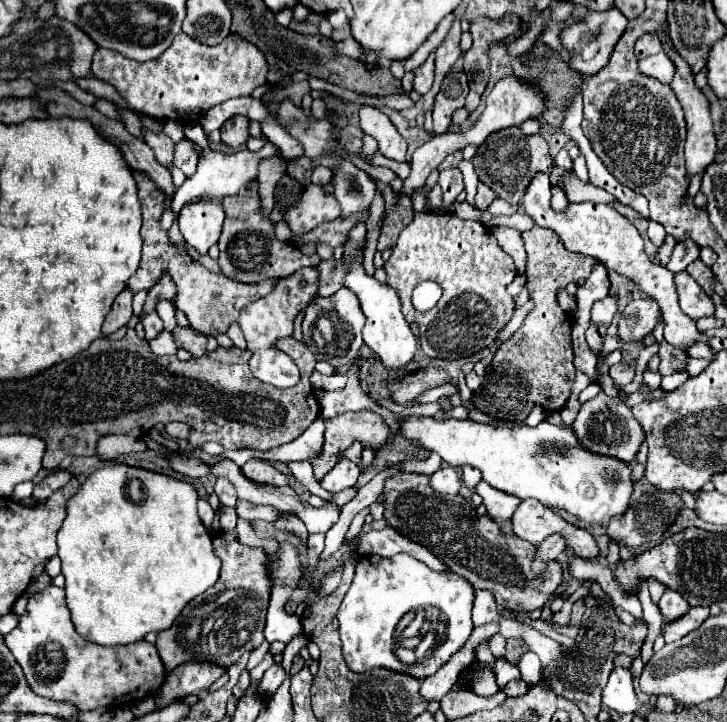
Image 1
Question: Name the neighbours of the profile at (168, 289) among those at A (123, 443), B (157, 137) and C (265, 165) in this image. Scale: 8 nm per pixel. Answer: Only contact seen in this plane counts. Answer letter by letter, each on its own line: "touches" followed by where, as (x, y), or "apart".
A: apart
B: apart
C: apart

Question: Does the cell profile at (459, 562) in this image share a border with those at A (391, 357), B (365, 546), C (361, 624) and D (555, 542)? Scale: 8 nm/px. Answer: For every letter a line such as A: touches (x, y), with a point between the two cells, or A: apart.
A: apart
B: touches (420, 543)
C: touches (463, 577)
D: touches (545, 568)

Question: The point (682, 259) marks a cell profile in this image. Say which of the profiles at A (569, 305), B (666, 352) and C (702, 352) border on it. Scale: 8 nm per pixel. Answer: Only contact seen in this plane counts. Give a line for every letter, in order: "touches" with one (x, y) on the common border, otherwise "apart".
A: apart
B: apart
C: apart

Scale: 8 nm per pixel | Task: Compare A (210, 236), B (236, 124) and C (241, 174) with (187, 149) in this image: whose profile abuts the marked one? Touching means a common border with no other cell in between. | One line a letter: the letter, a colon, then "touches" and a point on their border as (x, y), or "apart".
A: apart
B: apart
C: touches (195, 168)

